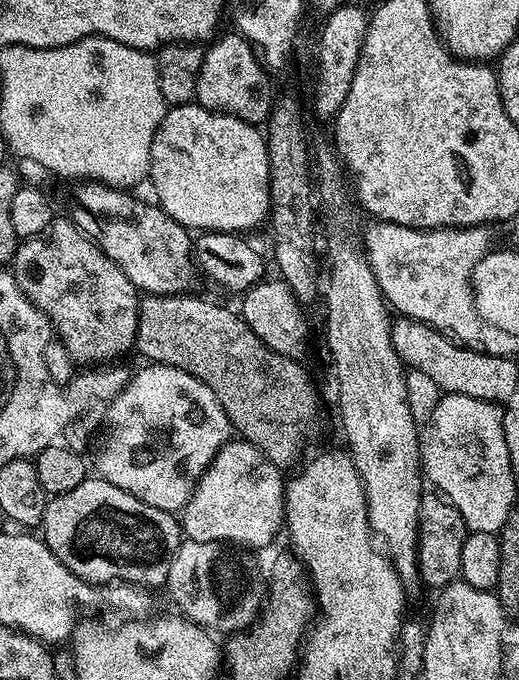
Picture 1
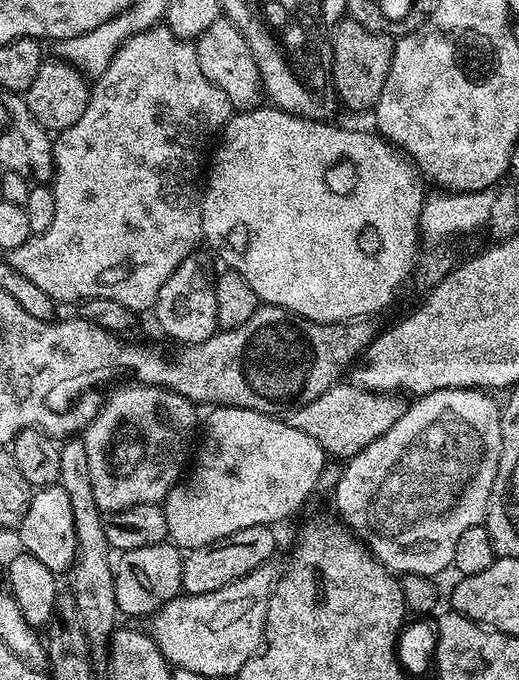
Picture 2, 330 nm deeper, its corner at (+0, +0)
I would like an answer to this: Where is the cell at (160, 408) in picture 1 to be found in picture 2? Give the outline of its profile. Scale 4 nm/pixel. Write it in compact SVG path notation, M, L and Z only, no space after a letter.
M216 406L209 412L212 413L208 416L208 425L202 428L204 445L200 448L192 477L176 483L162 503L168 540L181 550L205 548L238 530L276 526L279 520L286 519L307 502L324 472L326 454L322 446L318 446L310 434L290 426L287 419L249 408L227 406Z

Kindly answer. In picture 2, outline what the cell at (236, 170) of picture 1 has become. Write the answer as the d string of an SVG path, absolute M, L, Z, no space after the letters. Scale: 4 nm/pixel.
M267 107L237 111L222 129L220 149L216 152L212 173L206 176L208 189L205 187L202 192L200 213L204 223L204 240L216 247L217 254L228 263L225 265L231 271L246 278L256 297L264 304L273 304L319 324L347 324L354 320L376 318L372 316L386 311L395 302L400 287L407 280L411 281L416 271L416 256L422 251L417 241L417 209L420 195L426 192L425 181L411 159L375 131L355 132L352 128L335 128L332 122L306 120L278 107Z

